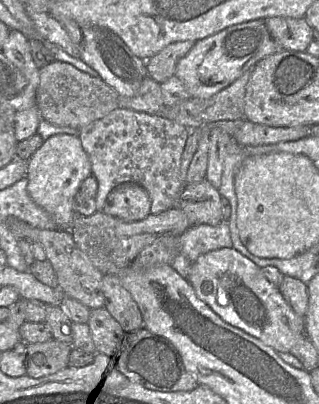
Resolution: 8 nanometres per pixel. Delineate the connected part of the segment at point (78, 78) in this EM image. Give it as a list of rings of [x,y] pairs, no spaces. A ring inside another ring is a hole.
[[[53,61],[39,70],[36,107],[43,119],[56,126],[69,126],[81,130],[118,108],[119,94],[101,77],[93,77],[73,65]]]

